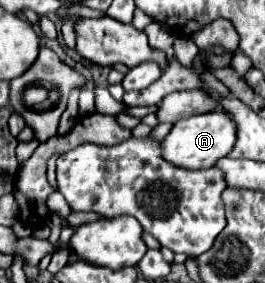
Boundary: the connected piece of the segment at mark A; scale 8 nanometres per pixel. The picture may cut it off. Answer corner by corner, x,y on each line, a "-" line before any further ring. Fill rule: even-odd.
213,110
213,112
179,120
163,142
163,158
173,166
181,166
189,170
211,168
217,164
219,158
231,152
235,140
237,140
237,124
235,120
231,120
231,114
225,110

